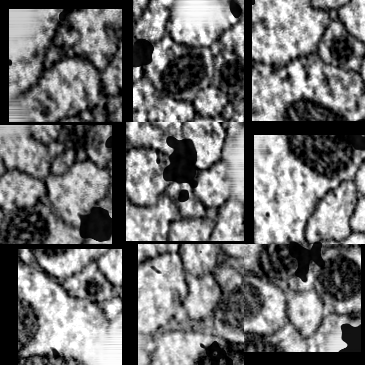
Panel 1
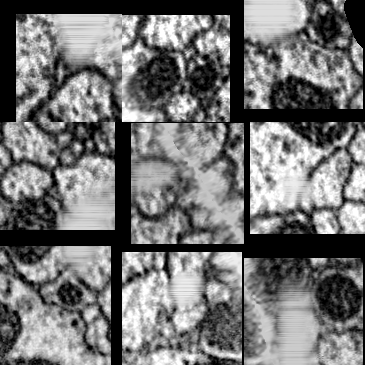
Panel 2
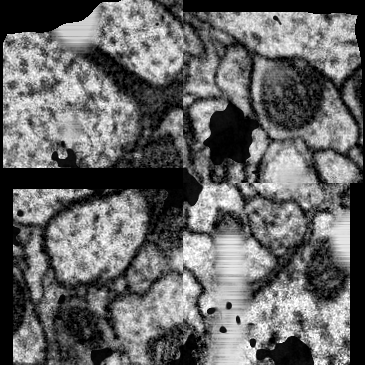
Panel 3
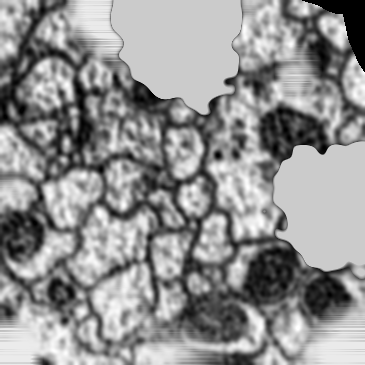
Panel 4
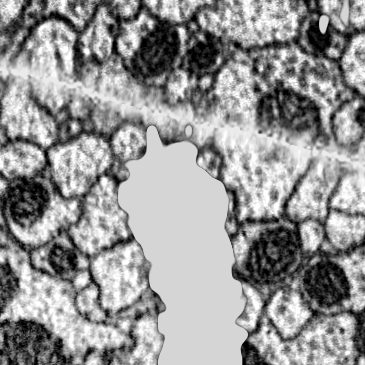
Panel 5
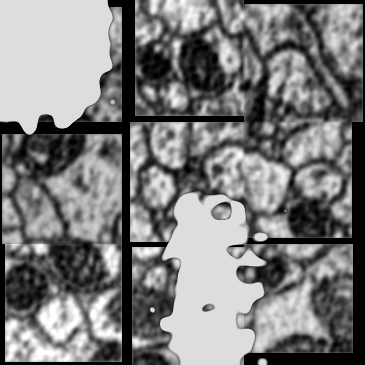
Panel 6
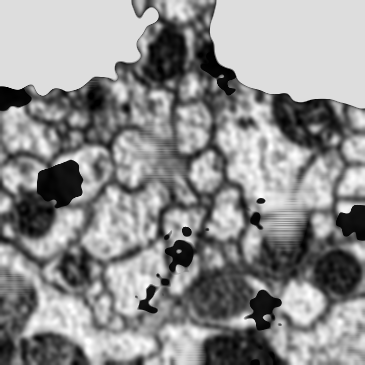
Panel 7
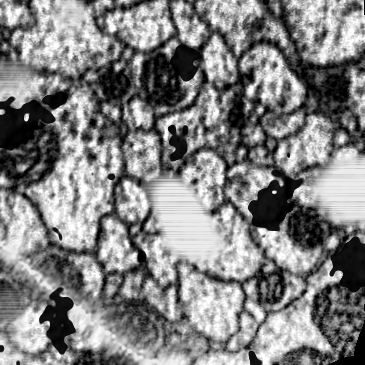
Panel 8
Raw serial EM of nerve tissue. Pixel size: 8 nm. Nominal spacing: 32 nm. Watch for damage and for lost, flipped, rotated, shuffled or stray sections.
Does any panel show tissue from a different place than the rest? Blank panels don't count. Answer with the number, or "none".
3

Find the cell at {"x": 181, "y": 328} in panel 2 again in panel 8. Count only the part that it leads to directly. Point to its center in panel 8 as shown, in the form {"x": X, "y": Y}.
{"x": 163, "y": 302}

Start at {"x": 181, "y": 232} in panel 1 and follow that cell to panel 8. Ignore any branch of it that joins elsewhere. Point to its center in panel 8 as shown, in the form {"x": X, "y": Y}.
{"x": 162, "y": 251}

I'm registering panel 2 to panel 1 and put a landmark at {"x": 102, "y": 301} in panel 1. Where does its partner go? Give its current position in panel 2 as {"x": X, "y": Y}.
{"x": 77, "y": 307}

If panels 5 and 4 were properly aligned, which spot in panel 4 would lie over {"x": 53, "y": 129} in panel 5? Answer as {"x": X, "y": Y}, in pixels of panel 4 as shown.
{"x": 44, "y": 163}

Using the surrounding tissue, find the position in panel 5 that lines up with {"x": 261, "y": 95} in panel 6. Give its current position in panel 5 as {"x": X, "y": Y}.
{"x": 79, "y": 70}

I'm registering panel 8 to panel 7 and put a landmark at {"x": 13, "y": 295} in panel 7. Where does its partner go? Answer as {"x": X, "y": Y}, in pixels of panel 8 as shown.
{"x": 335, "y": 306}

